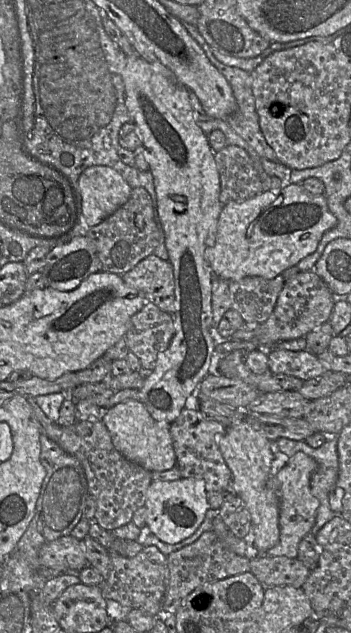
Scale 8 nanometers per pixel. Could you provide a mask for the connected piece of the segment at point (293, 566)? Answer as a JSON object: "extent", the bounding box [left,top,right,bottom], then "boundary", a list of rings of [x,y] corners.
{"extent":[250,555,310,588],"boundary":[[[258,555],[250,559],[250,572],[264,587],[293,586],[302,588],[310,570],[297,558]]]}

